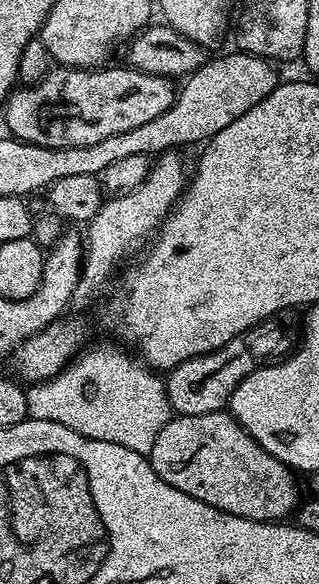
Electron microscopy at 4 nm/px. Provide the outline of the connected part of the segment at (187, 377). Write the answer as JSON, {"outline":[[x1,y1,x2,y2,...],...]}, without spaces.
{"outline":[[273,325,266,327,271,327,271,329,255,327,249,333,241,333,224,347,203,357,188,359,175,369,169,370,164,381,164,388,170,400,171,410,179,417,223,412,239,383,249,373,254,372,256,368,254,357,266,357,269,353,278,353,293,337,295,340,295,330,293,333,290,329,281,329,280,326]]}

